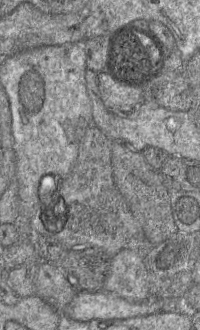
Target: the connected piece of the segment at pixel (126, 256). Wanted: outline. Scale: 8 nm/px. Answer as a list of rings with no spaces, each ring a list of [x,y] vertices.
[[[122,249],[112,256],[104,291],[132,302],[149,299],[150,284],[145,257],[132,249]]]

